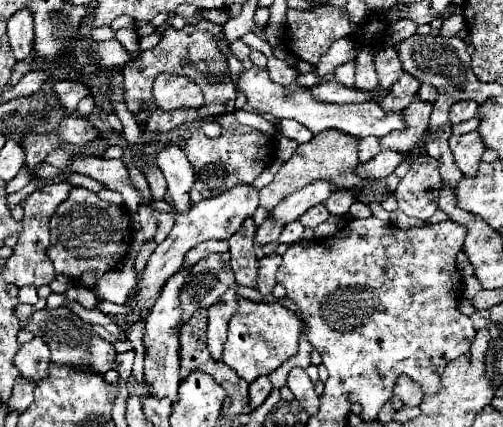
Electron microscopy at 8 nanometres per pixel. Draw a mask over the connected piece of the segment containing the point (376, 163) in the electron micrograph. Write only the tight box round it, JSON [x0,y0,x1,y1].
[354,150,408,178]

